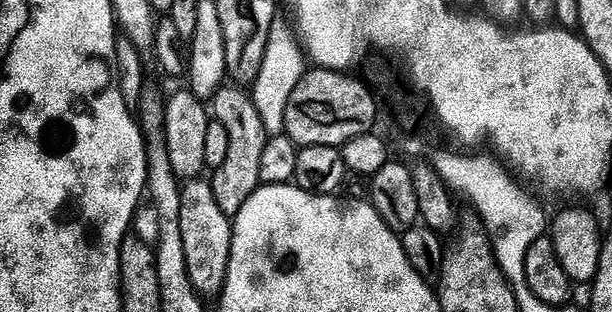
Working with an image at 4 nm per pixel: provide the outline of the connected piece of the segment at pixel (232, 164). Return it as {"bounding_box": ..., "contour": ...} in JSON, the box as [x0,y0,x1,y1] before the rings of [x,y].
{"bounding_box":[210,84,268,218],"contour":[[[223,84],[210,99],[210,111],[213,118],[224,127],[228,133],[228,154],[221,167],[213,172],[210,179],[214,198],[220,211],[229,218],[234,218],[243,209],[244,203],[260,187],[260,157],[268,140],[268,134],[263,127],[259,112],[251,94],[238,87]]]}

